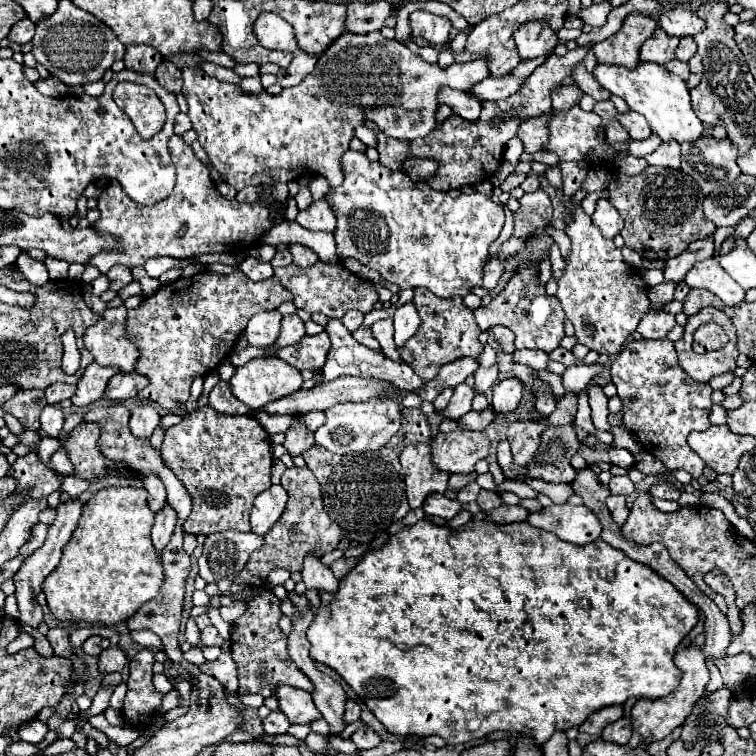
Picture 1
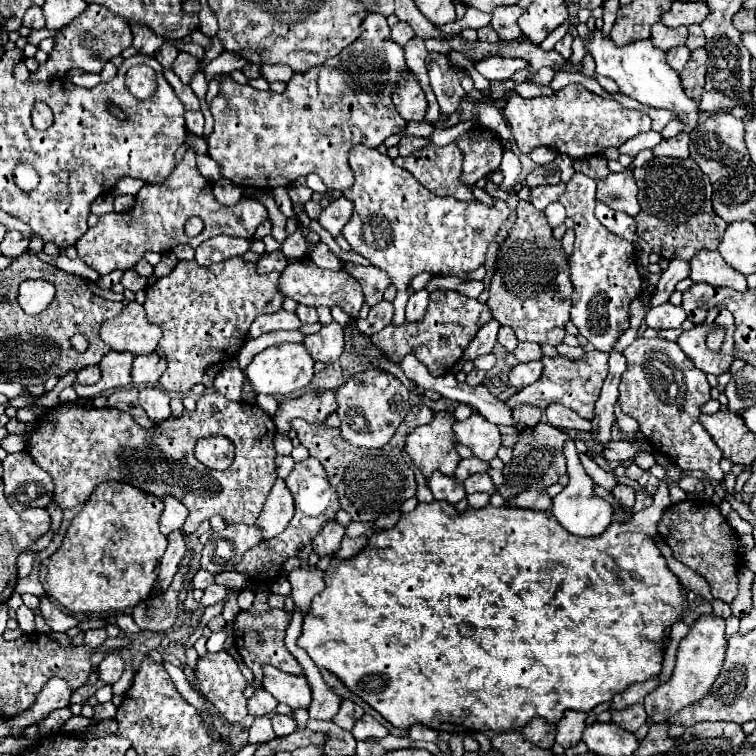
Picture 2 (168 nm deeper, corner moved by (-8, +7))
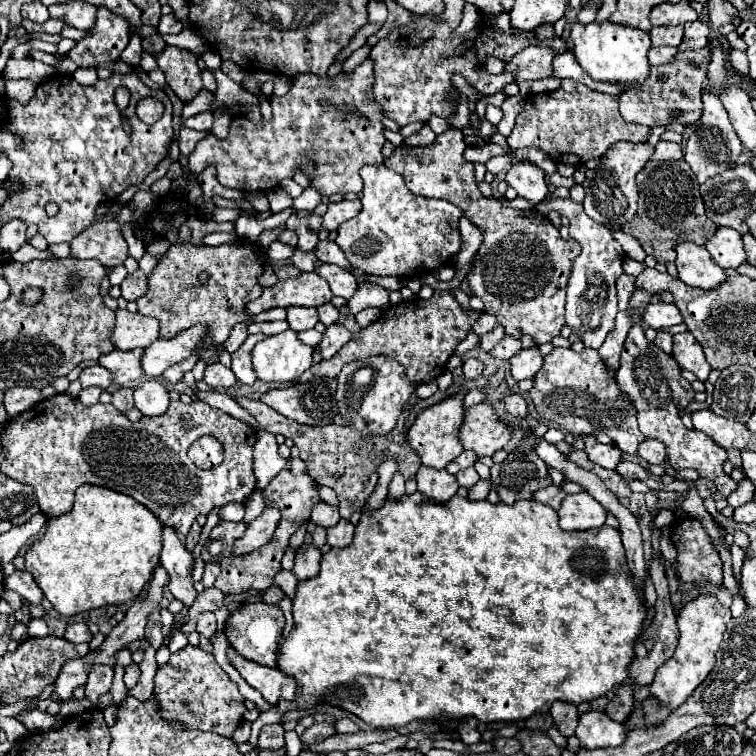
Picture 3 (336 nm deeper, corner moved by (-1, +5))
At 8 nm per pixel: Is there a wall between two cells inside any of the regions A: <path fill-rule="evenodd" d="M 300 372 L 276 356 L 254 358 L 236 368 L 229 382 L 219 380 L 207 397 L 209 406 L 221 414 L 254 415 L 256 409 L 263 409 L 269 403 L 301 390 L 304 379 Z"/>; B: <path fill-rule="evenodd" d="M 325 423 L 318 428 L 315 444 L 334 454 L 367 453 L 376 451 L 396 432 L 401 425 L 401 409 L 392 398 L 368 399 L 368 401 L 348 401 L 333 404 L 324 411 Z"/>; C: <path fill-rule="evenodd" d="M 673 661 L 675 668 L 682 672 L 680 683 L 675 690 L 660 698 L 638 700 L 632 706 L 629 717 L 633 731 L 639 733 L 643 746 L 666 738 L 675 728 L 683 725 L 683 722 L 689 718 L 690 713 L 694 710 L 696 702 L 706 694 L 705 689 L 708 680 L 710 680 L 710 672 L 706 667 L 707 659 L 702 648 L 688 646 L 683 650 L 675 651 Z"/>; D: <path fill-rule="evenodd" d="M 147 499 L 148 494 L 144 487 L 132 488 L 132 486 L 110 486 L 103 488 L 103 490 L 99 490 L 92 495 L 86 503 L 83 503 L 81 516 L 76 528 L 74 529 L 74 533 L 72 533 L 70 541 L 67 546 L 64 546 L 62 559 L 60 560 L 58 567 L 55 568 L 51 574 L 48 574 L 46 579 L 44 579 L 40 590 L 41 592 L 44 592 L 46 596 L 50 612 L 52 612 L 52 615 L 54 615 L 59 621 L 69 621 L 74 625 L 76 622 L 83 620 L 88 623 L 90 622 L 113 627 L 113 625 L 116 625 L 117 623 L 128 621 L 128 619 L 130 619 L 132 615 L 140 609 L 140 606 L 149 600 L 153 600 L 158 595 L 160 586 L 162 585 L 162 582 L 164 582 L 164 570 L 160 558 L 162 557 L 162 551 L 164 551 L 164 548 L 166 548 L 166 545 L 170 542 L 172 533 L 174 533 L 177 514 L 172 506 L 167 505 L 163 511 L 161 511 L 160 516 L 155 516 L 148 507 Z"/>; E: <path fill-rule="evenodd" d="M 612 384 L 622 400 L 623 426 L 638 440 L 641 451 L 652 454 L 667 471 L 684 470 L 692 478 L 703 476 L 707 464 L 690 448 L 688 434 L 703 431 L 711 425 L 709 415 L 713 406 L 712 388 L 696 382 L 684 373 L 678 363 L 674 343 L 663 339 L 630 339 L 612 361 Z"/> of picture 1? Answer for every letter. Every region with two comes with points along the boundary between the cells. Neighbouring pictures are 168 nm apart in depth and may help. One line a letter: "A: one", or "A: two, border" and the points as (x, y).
A: two, border (229, 381), (231, 391), (253, 411)
B: one
C: one
D: two, border (156, 516), (151, 525), (150, 539), (160, 557)
E: one

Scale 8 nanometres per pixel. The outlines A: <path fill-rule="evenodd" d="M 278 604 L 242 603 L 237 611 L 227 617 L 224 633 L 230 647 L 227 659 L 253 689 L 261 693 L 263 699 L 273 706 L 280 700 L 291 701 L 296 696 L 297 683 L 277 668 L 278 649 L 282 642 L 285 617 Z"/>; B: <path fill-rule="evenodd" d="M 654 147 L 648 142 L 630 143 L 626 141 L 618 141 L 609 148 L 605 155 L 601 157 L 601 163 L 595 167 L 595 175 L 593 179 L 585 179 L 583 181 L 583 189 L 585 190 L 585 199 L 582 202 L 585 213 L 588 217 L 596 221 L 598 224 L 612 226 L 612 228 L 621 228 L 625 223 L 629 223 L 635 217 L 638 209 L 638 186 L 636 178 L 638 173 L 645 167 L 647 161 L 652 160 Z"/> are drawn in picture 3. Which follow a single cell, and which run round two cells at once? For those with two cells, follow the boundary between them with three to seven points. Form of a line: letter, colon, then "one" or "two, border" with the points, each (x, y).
A: two, border (230, 647), (232, 646), (249, 660), (276, 668)
B: one

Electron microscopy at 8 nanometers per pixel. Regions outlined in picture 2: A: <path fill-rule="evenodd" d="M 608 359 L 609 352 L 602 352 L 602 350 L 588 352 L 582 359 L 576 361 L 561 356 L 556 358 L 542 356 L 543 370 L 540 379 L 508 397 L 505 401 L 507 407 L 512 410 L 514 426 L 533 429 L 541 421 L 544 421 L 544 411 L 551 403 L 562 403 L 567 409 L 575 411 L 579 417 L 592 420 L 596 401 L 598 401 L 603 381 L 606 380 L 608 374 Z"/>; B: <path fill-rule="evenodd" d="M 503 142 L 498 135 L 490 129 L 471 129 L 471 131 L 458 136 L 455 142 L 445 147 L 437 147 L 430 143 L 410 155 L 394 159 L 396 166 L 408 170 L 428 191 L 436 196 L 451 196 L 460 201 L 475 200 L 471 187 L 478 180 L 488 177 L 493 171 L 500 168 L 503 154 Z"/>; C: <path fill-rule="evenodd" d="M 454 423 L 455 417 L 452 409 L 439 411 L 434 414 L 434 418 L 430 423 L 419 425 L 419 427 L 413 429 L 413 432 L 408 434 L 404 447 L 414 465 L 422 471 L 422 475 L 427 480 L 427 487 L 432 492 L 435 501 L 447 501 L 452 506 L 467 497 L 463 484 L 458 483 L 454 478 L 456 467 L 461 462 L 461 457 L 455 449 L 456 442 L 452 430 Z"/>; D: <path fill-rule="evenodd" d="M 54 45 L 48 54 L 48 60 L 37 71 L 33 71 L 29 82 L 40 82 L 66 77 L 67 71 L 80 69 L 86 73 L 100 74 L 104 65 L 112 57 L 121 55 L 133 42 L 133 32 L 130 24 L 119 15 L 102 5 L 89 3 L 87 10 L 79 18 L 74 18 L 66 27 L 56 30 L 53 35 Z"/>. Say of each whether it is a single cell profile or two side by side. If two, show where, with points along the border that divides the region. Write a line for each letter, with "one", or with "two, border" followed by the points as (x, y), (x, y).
A: two, border (512, 410), (516, 406), (527, 404), (536, 406), (543, 411)
B: two, border (455, 142), (462, 155), (459, 179), (464, 184), (471, 186)
C: two, border (453, 477), (435, 471), (426, 479)
D: one

